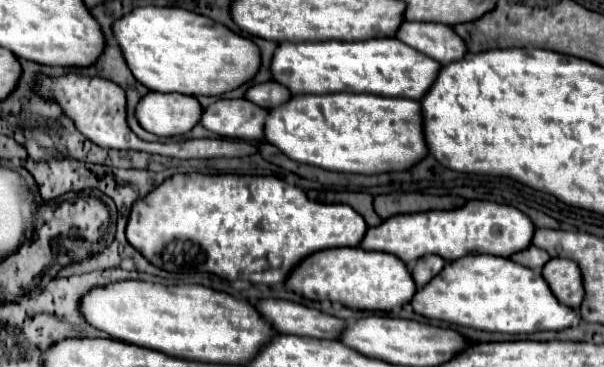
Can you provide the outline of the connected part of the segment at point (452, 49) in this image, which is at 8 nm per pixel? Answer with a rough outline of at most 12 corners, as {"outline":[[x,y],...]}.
{"outline":[[402,21],[394,37],[440,65],[462,59],[464,41],[440,23]]}

